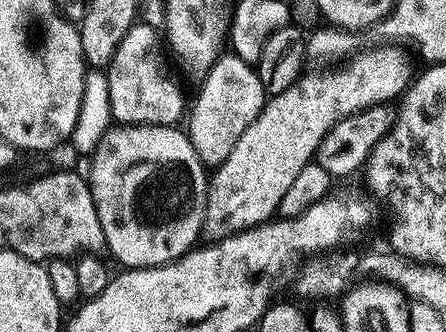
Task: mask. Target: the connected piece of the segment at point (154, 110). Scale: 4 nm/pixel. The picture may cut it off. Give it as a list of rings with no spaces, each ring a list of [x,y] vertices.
[[[133,24],[125,30],[122,40],[112,53],[112,61],[108,63],[106,73],[113,119],[159,120],[164,124],[176,124],[179,123],[180,113],[181,118],[185,113],[186,102],[184,106],[183,96],[172,87],[172,82],[168,79],[168,70],[164,67],[162,38],[157,34],[148,26]]]

